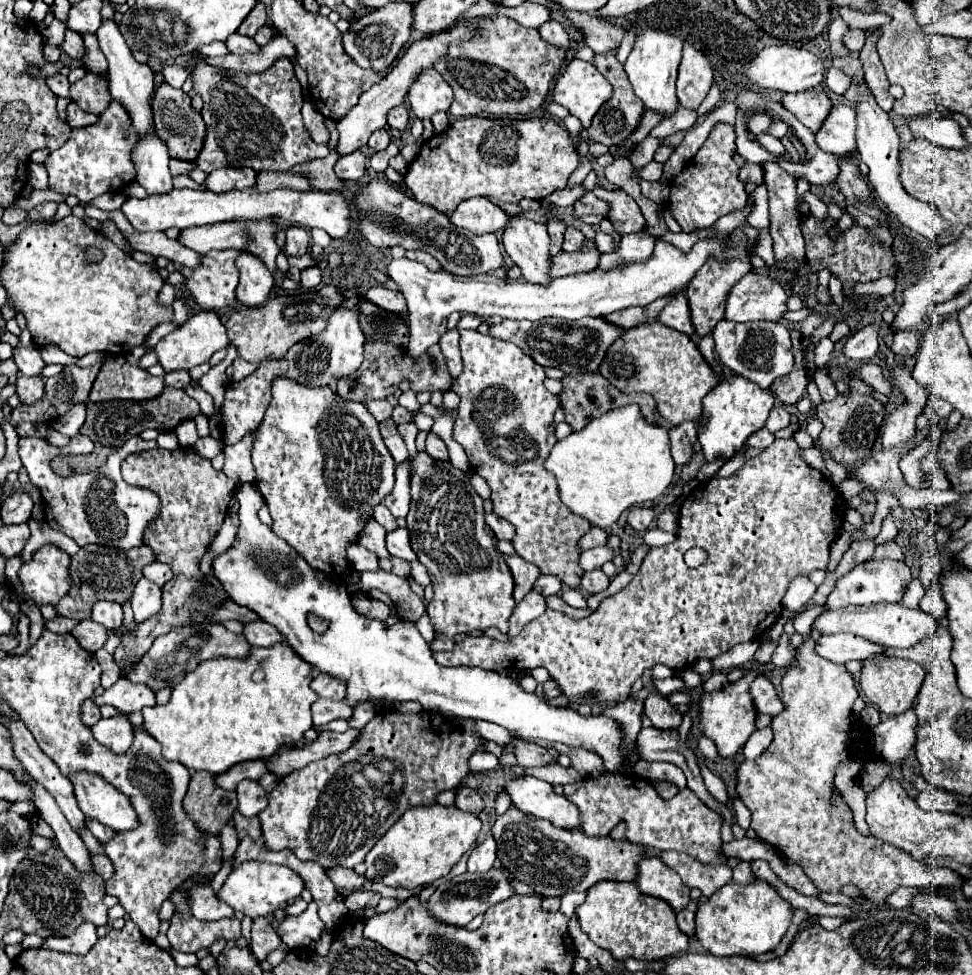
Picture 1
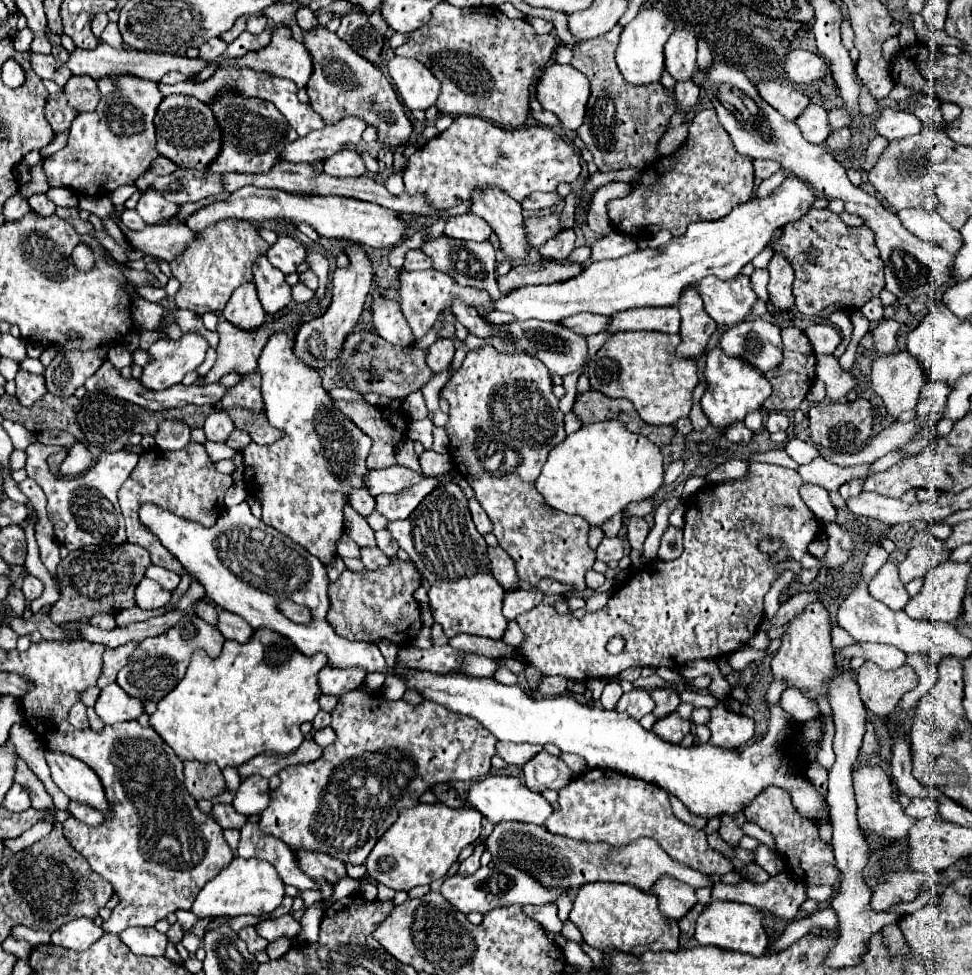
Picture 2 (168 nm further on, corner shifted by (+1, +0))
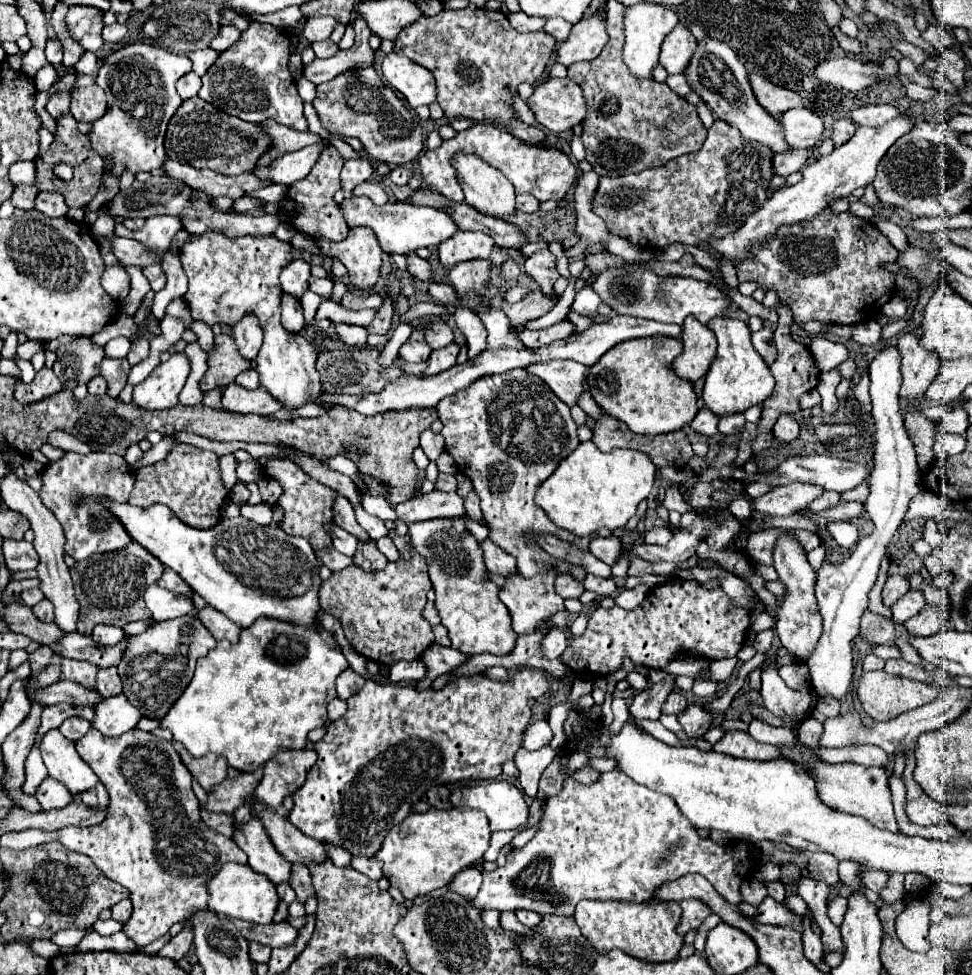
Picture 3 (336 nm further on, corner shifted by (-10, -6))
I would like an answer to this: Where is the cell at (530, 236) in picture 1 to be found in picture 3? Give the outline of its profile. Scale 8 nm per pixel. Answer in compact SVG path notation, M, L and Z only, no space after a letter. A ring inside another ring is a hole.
M457 151L451 157L451 165L455 167L457 181L463 189L465 201L471 207L475 207L481 213L489 213L489 215L513 215L515 213L515 191L513 191L511 183L503 177L501 171L497 171L495 167L485 163L481 157L477 157L473 153L463 153L463 151Z

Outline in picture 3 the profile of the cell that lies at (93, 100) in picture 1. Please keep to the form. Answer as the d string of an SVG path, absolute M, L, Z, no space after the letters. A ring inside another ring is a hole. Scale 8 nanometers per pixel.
M91 85L71 91L69 111L77 121L95 121L105 113L105 109L107 109L105 91L101 87Z

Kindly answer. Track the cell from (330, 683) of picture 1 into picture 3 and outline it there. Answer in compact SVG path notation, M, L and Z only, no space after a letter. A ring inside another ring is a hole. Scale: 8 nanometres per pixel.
M345 669L339 677L337 677L337 693L341 701L347 701L357 689L361 689L365 683L365 679L361 675L357 675L353 669Z

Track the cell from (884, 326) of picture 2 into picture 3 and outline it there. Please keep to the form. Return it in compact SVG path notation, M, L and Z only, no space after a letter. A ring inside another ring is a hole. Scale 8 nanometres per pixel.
M875 319L857 323L857 325L853 325L853 329L851 329L851 339L853 339L855 343L859 343L859 345L881 347L881 345L883 345L883 341L881 341L881 325L879 325Z

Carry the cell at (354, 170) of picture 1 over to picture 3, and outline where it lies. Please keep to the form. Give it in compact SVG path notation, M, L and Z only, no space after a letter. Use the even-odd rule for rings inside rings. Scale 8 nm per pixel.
M365 157L347 159L345 167L341 171L341 187L345 191L345 197L351 197L353 187L371 179L371 175L373 175L373 167L371 167L369 159L365 159Z

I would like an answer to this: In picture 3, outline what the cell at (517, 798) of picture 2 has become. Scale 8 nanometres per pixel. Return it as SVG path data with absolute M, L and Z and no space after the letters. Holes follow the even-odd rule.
M487 781L455 789L451 792L450 802L454 807L465 803L467 807L481 809L489 819L491 831L515 831L529 819L529 807L523 793L507 781Z

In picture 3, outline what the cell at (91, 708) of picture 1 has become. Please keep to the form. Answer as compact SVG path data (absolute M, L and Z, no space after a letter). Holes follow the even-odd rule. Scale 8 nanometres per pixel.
M71 717L71 719L63 721L63 725L59 727L59 731L63 733L63 737L67 737L71 741L79 741L89 729L91 729L89 721L83 721L79 717Z

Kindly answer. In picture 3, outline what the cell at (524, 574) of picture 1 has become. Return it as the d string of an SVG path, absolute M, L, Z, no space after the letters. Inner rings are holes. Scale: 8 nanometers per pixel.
M491 539L481 541L479 547L483 549L483 561L485 561L485 565L487 565L487 569L491 573L505 577L507 573L511 573L511 571L517 569L515 559L507 551L503 551L499 545L495 545Z

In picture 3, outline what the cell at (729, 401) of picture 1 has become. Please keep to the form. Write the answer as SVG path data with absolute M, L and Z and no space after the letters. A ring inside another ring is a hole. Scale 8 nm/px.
M713 317L707 327L717 337L717 355L705 375L703 401L715 415L725 415L727 411L743 413L751 405L761 405L773 391L773 375L767 363L751 345L751 333L745 321L733 317Z

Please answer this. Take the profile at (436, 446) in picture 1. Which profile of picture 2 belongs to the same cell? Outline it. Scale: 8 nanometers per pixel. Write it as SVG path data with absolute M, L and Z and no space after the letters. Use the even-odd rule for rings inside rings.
M424 451L422 455L420 455L420 469L422 469L422 473L424 475L428 475L428 477L436 477L436 475L442 475L442 473L446 473L446 471L450 471L454 465L452 465L452 459L450 459L450 455L446 453L446 455L440 455L440 453L436 453L436 451Z

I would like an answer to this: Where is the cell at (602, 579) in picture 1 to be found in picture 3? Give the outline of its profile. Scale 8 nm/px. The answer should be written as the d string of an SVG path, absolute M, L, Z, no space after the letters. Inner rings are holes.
M587 575L583 581L585 589L595 591L599 597L611 597L617 593L617 585L613 583L613 579L603 579L603 577L595 577L595 575Z

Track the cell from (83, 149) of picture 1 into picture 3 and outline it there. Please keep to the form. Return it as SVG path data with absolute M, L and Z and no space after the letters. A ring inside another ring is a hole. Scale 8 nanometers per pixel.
M141 41L127 43L105 57L97 75L97 85L105 89L107 113L93 121L89 139L101 157L113 157L113 173L117 177L121 177L123 169L131 173L159 169L159 163L167 159L163 147L167 123L183 103L175 91L175 81L189 71L191 61L187 55Z

